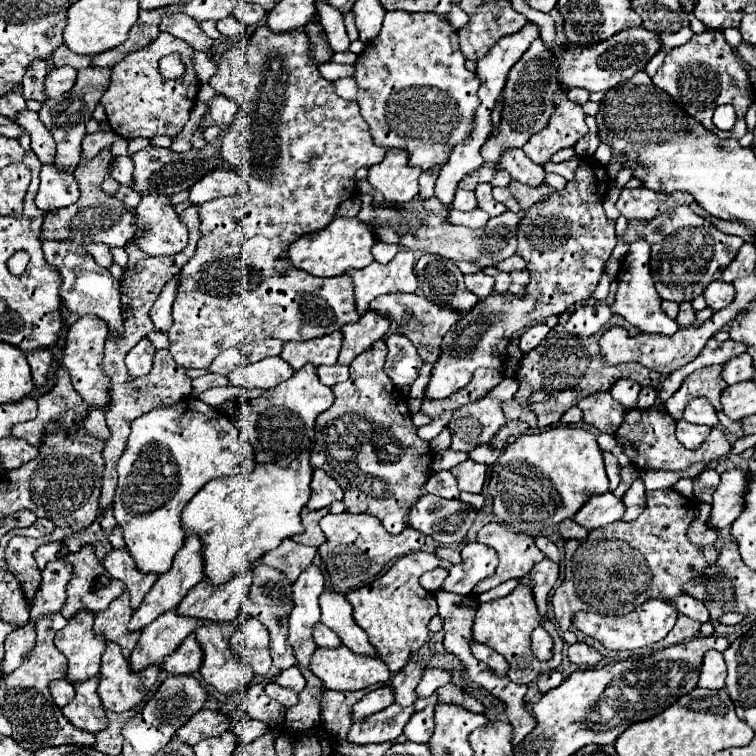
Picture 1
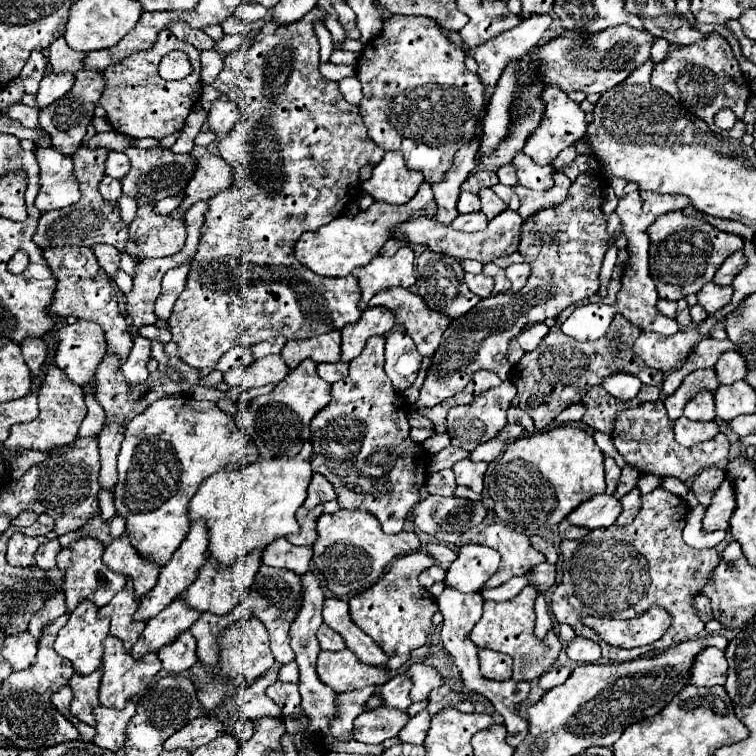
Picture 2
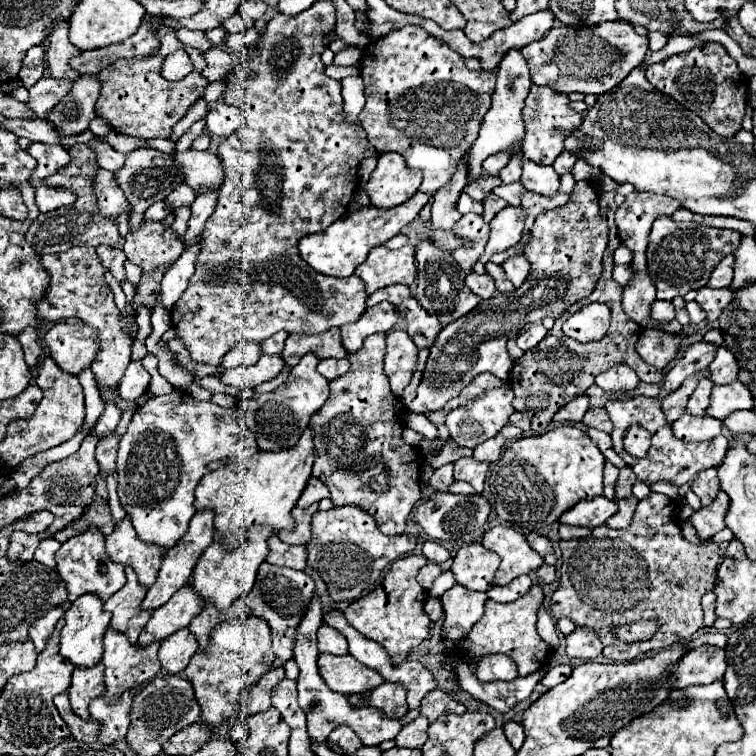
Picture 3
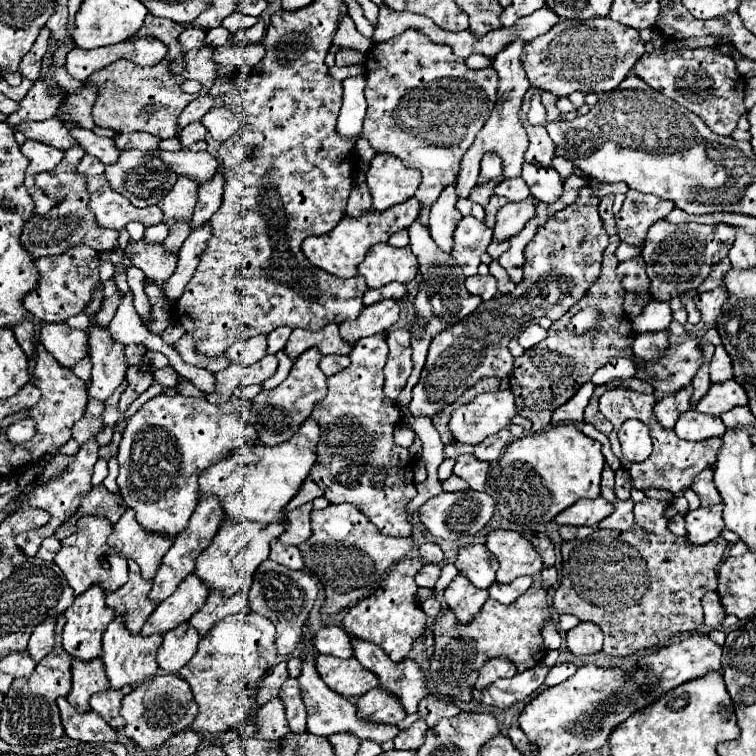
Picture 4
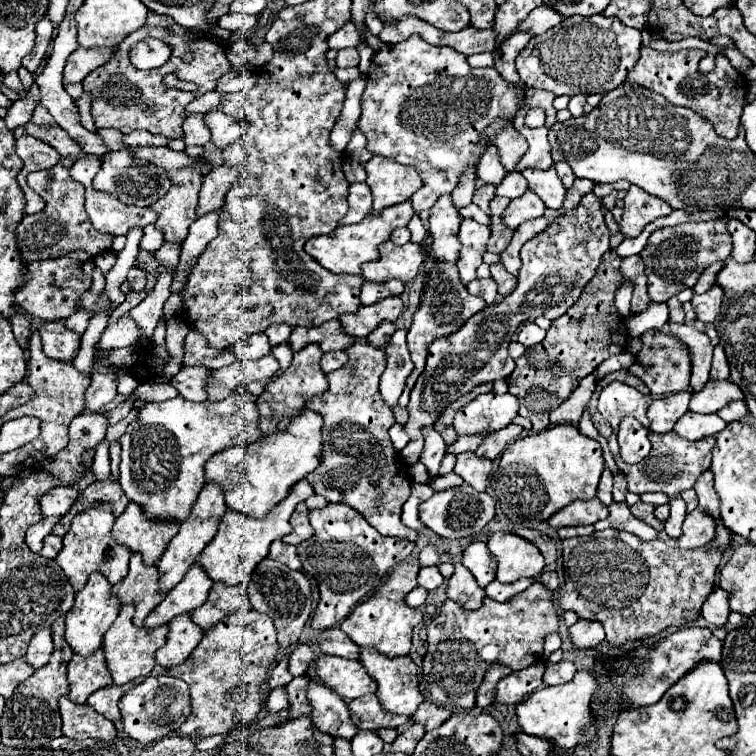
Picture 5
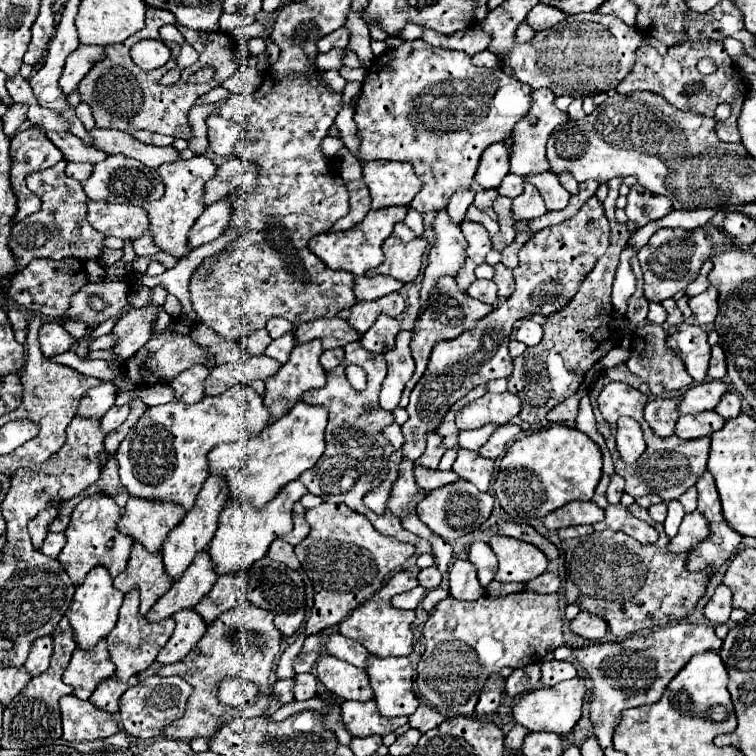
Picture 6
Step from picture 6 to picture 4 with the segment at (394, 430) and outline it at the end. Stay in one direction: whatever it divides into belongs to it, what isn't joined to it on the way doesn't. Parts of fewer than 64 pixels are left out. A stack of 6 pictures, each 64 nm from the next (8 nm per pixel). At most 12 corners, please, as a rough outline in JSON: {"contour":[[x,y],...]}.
{"contour":[[406,424],[396,426],[394,442],[408,448],[414,440]]}

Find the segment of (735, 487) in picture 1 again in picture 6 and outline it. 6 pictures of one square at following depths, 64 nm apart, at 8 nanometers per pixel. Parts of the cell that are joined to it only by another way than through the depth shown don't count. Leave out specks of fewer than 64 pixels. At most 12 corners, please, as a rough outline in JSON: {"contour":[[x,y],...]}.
{"contour":[[686,514],[668,552],[688,552],[708,536],[706,518]]}

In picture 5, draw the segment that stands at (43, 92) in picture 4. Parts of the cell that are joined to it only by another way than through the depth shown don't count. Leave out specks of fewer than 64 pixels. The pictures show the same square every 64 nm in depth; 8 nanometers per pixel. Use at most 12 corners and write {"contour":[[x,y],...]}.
{"contour":[[36,84],[26,98],[12,102],[6,114],[8,130],[30,122],[40,102]]}

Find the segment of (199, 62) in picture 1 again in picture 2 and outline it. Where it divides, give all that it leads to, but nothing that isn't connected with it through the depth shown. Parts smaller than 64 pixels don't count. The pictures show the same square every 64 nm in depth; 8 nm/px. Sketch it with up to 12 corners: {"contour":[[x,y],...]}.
{"contour":[[212,49],[200,52],[202,82],[211,84],[224,60]]}

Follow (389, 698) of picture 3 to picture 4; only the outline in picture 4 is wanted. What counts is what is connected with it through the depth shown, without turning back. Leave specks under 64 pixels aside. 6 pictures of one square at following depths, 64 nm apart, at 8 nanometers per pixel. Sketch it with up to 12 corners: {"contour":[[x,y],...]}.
{"contour":[[382,688],[356,702],[360,720],[398,724],[406,712]]}

